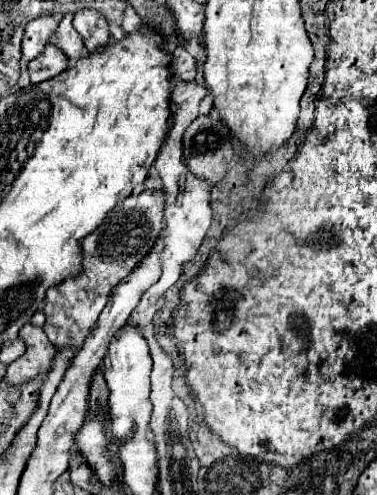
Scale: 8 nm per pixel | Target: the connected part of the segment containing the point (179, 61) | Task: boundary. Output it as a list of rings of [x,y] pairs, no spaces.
[[[177,46],[173,52],[171,70],[181,80],[195,80],[195,58],[183,46]]]

